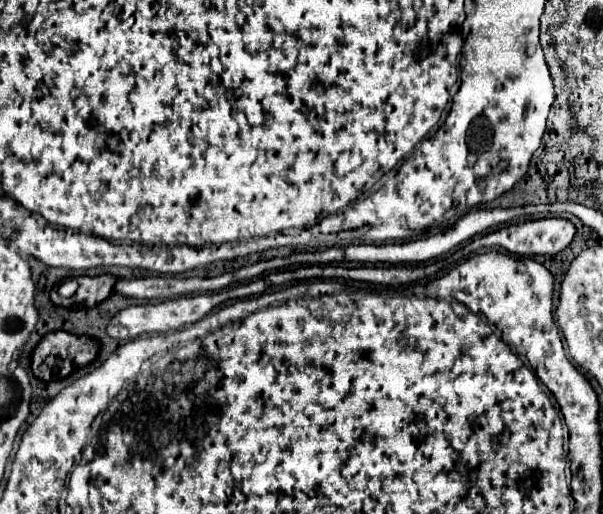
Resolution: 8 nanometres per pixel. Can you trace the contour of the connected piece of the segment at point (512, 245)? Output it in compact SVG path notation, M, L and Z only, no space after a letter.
M541 218L541 220L527 220L521 224L511 224L505 226L501 230L495 230L491 234L485 234L481 238L477 238L471 248L491 248L491 246L501 246L505 250L509 250L511 254L519 254L519 256L537 256L537 254L557 254L563 248L567 248L571 244L575 236L575 226L565 220L565 218Z

